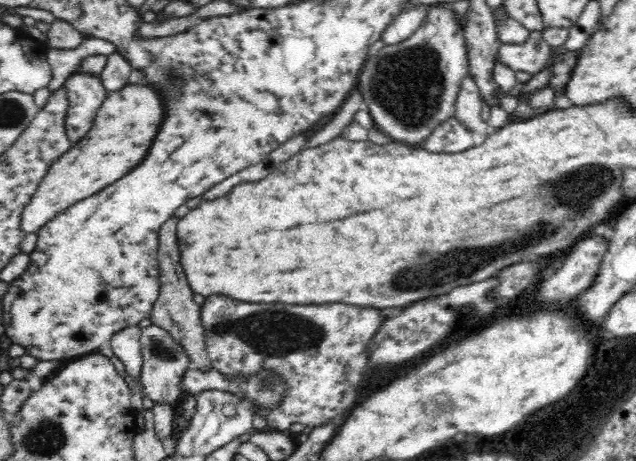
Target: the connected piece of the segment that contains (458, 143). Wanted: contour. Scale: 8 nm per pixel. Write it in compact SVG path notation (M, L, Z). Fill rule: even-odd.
M453 116L435 128L421 146L435 153L455 153L474 147L480 138Z

